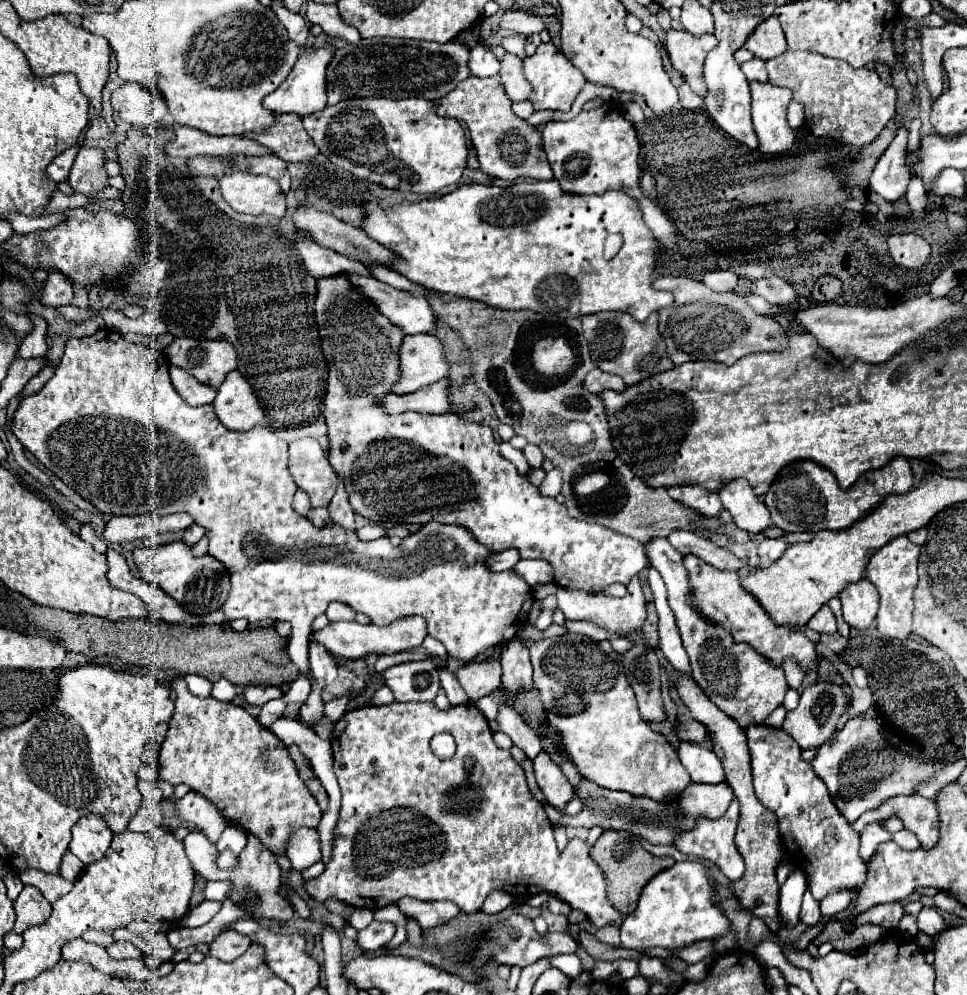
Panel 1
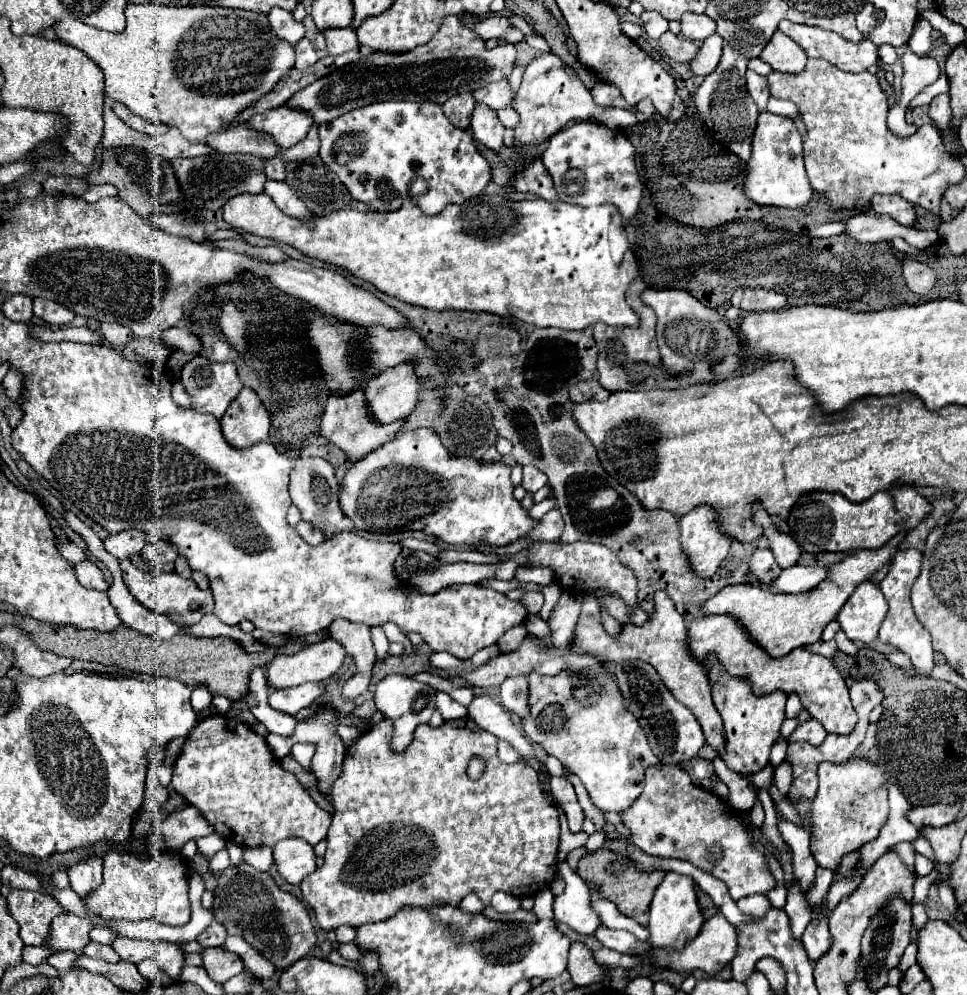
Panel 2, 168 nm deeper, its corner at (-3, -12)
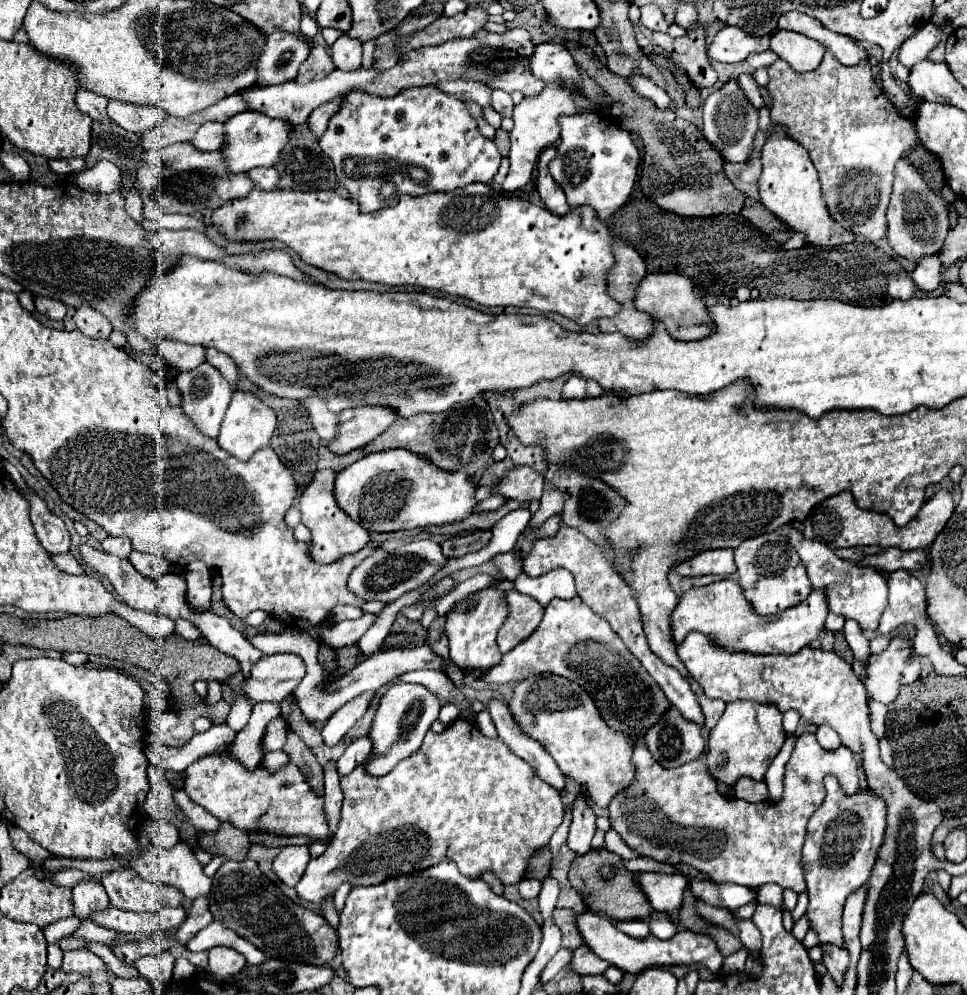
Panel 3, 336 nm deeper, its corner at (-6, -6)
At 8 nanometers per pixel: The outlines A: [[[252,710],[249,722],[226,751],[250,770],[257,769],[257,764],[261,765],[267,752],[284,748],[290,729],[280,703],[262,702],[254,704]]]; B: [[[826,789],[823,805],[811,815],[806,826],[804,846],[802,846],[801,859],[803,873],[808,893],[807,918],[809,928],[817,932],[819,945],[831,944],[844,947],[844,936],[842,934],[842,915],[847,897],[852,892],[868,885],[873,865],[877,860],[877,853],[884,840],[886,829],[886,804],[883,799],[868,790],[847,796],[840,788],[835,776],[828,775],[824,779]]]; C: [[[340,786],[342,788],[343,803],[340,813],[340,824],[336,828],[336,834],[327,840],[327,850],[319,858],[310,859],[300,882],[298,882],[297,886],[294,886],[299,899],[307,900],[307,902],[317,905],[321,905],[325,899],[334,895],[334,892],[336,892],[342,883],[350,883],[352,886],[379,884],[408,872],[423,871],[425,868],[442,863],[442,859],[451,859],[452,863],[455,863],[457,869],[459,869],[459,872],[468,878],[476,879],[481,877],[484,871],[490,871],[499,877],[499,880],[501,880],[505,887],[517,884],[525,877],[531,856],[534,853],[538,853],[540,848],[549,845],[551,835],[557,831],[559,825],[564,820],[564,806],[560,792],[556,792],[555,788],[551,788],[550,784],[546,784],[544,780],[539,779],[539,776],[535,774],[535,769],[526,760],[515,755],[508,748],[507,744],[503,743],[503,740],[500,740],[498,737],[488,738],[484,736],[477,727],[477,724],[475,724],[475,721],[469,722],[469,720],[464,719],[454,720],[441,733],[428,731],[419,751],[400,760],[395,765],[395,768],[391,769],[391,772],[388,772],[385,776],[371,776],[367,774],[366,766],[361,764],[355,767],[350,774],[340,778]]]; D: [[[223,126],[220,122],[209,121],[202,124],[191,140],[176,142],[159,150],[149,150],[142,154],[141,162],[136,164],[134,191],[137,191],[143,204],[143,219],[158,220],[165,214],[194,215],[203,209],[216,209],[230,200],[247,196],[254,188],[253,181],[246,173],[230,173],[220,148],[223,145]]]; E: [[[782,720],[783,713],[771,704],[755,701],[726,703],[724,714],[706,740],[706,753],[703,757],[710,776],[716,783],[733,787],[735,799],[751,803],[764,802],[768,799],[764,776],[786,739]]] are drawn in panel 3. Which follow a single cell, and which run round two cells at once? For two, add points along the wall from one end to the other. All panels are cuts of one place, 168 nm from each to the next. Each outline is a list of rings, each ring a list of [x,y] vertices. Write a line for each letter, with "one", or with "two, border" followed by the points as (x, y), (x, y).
A: two, border (281, 715), (276, 716), (265, 727), (260, 743), (262, 749), (266, 752)
B: one
C: one
D: two, border (187, 142), (200, 150), (219, 150)
E: two, border (763, 781), (744, 776), (733, 787)

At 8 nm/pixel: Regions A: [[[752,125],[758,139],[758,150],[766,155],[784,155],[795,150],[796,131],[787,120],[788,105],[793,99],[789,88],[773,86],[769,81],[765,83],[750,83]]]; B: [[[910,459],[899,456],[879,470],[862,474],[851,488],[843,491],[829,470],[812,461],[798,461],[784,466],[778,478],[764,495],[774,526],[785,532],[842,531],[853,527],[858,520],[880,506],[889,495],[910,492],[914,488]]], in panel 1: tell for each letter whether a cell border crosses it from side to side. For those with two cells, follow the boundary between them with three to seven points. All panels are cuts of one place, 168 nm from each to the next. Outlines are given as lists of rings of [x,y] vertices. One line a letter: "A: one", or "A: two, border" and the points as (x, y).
A: one
B: one

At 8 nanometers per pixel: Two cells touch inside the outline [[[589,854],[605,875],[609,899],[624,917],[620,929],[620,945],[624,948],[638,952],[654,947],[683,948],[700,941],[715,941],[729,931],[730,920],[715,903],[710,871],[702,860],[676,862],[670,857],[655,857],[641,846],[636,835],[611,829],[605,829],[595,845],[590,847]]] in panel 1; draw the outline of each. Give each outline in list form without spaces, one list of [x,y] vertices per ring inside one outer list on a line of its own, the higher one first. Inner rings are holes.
[[[605,829],[595,845],[590,847],[591,858],[602,869],[606,880],[606,891],[609,899],[623,917],[637,908],[639,897],[647,882],[661,871],[672,866],[674,859],[655,857],[641,846],[636,835],[620,830]]]
[[[685,860],[672,863],[670,868],[653,876],[643,888],[637,908],[632,914],[625,915],[620,929],[620,945],[633,951],[663,947],[665,949],[683,948],[700,941],[715,941],[729,931],[730,920],[715,903],[715,889],[708,867],[702,860]]]

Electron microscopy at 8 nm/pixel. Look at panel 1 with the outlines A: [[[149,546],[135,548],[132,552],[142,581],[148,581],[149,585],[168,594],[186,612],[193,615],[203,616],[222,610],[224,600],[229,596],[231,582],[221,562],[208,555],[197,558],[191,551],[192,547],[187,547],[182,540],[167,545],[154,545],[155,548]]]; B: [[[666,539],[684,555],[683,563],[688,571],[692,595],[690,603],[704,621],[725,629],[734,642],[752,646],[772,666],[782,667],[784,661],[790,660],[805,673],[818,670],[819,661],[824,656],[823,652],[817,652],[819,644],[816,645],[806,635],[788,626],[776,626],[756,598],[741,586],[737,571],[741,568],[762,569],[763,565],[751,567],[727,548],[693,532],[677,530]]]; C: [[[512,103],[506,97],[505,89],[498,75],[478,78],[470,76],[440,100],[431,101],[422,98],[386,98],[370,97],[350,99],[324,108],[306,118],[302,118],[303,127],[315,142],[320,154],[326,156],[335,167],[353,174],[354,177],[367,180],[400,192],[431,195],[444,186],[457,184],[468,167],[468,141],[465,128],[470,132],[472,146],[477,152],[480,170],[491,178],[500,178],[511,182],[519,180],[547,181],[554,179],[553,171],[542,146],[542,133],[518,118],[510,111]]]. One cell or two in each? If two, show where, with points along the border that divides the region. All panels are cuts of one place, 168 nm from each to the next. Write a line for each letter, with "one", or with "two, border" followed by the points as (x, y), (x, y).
A: one
B: two, border (684, 555), (692, 553), (717, 569), (736, 571)
C: two, border (436, 101), (435, 108), (441, 115), (455, 118), (465, 127)

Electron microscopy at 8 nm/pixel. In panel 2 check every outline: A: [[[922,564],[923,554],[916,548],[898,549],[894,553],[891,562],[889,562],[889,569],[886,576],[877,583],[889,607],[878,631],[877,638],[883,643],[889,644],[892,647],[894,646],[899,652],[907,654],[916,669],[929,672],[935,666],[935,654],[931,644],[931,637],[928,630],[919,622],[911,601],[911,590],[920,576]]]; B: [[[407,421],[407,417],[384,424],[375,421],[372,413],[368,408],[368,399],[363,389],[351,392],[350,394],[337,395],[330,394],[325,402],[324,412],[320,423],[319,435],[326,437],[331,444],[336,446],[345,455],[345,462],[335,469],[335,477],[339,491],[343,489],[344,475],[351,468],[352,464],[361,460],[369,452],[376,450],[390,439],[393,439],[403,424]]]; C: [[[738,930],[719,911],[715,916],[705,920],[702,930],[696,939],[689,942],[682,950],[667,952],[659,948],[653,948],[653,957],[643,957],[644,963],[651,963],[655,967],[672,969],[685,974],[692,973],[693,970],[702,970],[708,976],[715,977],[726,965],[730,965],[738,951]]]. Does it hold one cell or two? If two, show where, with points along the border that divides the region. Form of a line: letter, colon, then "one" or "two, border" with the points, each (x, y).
A: one
B: one
C: one

